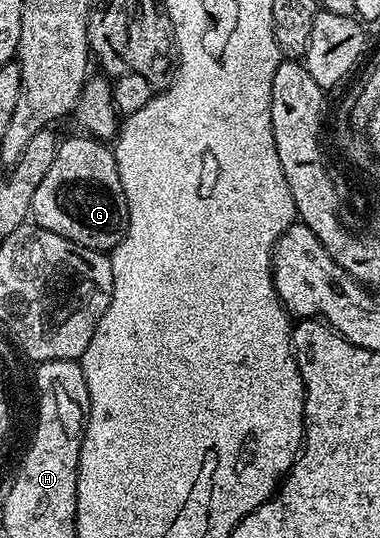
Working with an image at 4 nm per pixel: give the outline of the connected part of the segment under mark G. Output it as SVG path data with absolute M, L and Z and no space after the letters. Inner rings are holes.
M77 136L59 140L56 159L52 159L52 167L48 167L32 195L30 217L44 231L64 235L80 247L109 251L120 244L128 227L128 203L120 183L118 160L105 140Z

